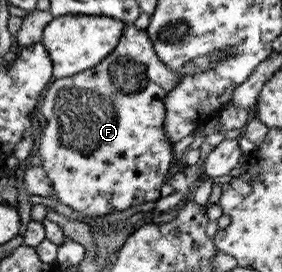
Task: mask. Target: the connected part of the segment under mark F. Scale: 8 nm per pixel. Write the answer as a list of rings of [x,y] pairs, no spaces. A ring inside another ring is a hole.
[[[125,22],[122,35],[119,37],[118,43],[114,46],[114,51],[108,54],[106,59],[102,59],[96,67],[76,73],[71,77],[64,77],[56,79],[50,89],[46,89],[46,94],[41,98],[38,105],[37,112],[46,119],[46,128],[42,131],[42,137],[37,140],[35,152],[41,157],[42,168],[46,170],[48,179],[52,183],[52,191],[54,191],[54,198],[58,199],[60,203],[72,207],[76,211],[80,211],[85,215],[107,215],[114,211],[124,211],[132,206],[142,205],[147,202],[157,202],[161,198],[161,188],[167,180],[171,178],[176,170],[176,161],[173,159],[173,145],[169,139],[166,138],[164,132],[164,121],[166,121],[166,95],[176,89],[182,81],[183,72],[170,72],[156,52],[152,41],[148,37],[145,30],[136,27],[133,22]]]

